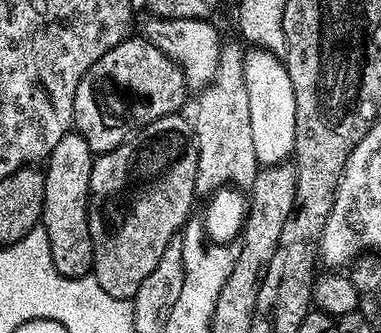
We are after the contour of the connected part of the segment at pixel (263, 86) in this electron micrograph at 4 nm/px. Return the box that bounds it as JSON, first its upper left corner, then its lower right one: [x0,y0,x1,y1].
[244,50,294,166]

